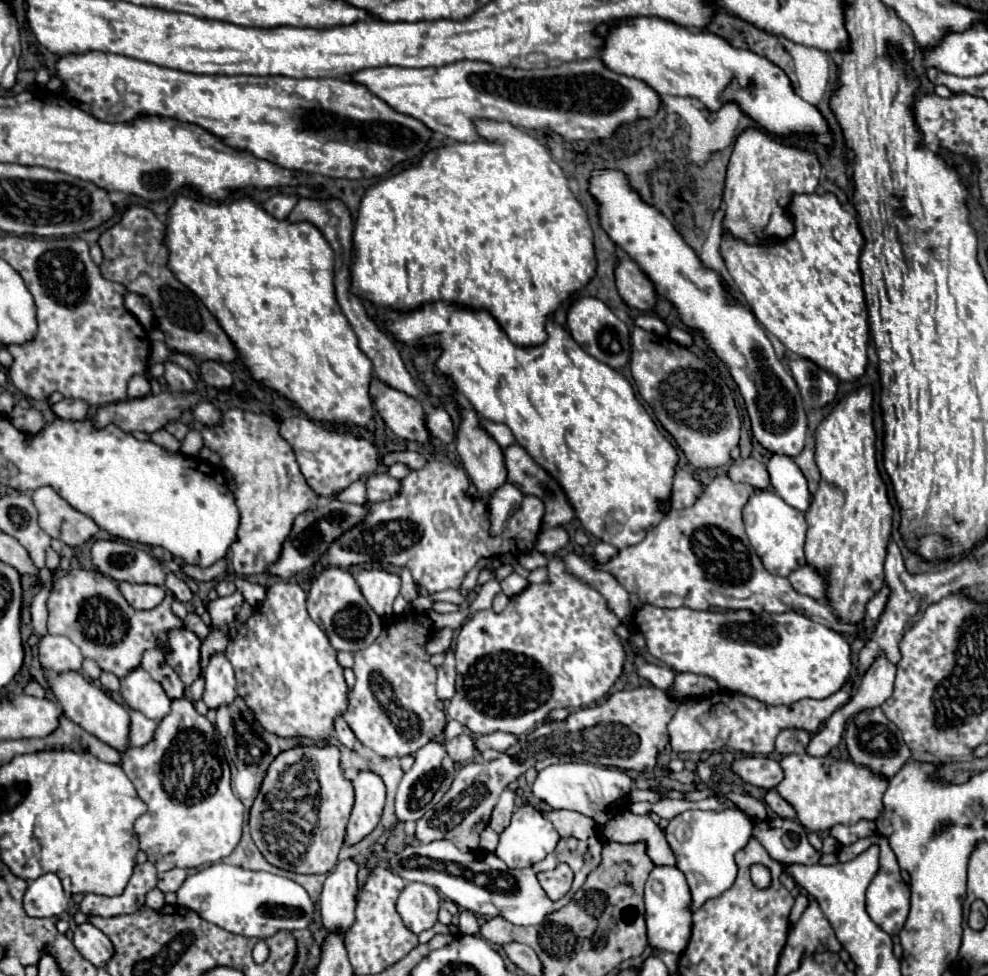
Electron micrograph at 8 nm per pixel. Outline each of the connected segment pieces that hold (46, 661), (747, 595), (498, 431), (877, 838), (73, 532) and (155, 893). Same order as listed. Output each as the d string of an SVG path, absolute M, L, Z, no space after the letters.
M46 634L38 644L38 658L44 670L52 672L68 672L82 668L82 652L76 644L72 644L64 636Z
M716 476L704 486L698 500L684 510L668 510L658 526L646 532L640 544L628 546L618 552L608 564L594 564L618 578L618 582L628 590L636 592L644 604L654 604L658 608L692 608L692 610L750 610L760 612L788 612L796 610L808 618L818 618L820 624L850 634L852 638L866 640L866 634L878 622L886 608L890 586L884 584L880 594L876 594L868 604L864 618L856 624L842 622L828 604L820 604L810 596L800 596L790 586L788 578L770 574L752 544L744 534L742 508L752 496L754 488L750 484L736 484L728 476Z
M482 420L482 426L490 432L490 436L492 436L502 448L506 448L508 444L514 444L514 442L516 442L514 436L512 436L512 432L508 434L508 426L506 426L506 424L492 424L492 422L488 422L488 420Z
M872 834L872 836L868 836L868 838L860 838L858 842L854 842L854 844L850 844L850 846L842 846L836 856L838 856L838 862L848 862L848 860L856 858L858 854L862 854L862 852L864 852L868 846L872 846L872 844L878 844L878 846L880 846L882 868L880 868L880 872L874 876L874 880L872 880L872 884L870 884L870 888L868 888L868 892L866 892L866 910L868 910L870 918L872 918L884 932L888 932L888 934L898 934L898 932L902 930L904 920L906 920L908 910L910 910L910 890L908 890L906 882L904 882L902 876L900 876L900 866L898 866L898 862L896 862L894 852L892 852L890 846L888 846L888 840L886 840L884 836L880 836L880 834Z
M42 486L32 492L32 500L40 512L40 526L50 538L58 538L68 546L82 546L100 528L98 524L72 508L54 488Z
M154 888L154 890L150 890L148 894L146 894L146 906L148 908L154 908L154 910L158 910L158 908L162 908L166 902L164 902L164 894L158 890L158 888Z

